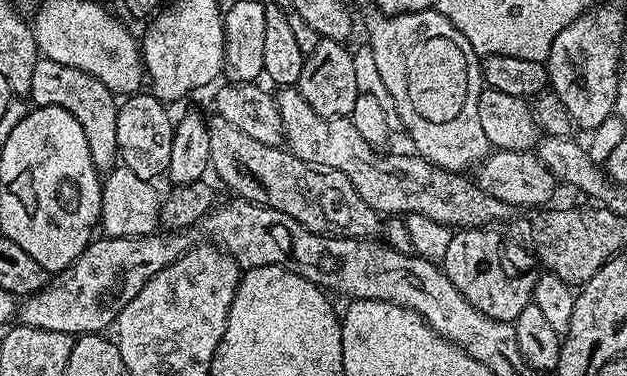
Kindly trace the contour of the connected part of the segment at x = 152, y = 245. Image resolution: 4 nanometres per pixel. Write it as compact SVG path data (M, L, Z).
M163 230L158 234L137 237L111 237L92 239L91 244L65 270L54 273L40 292L34 292L18 305L17 320L30 328L57 330L72 334L103 334L114 325L119 311L155 277L173 262L177 262L193 246L193 240L183 230Z

